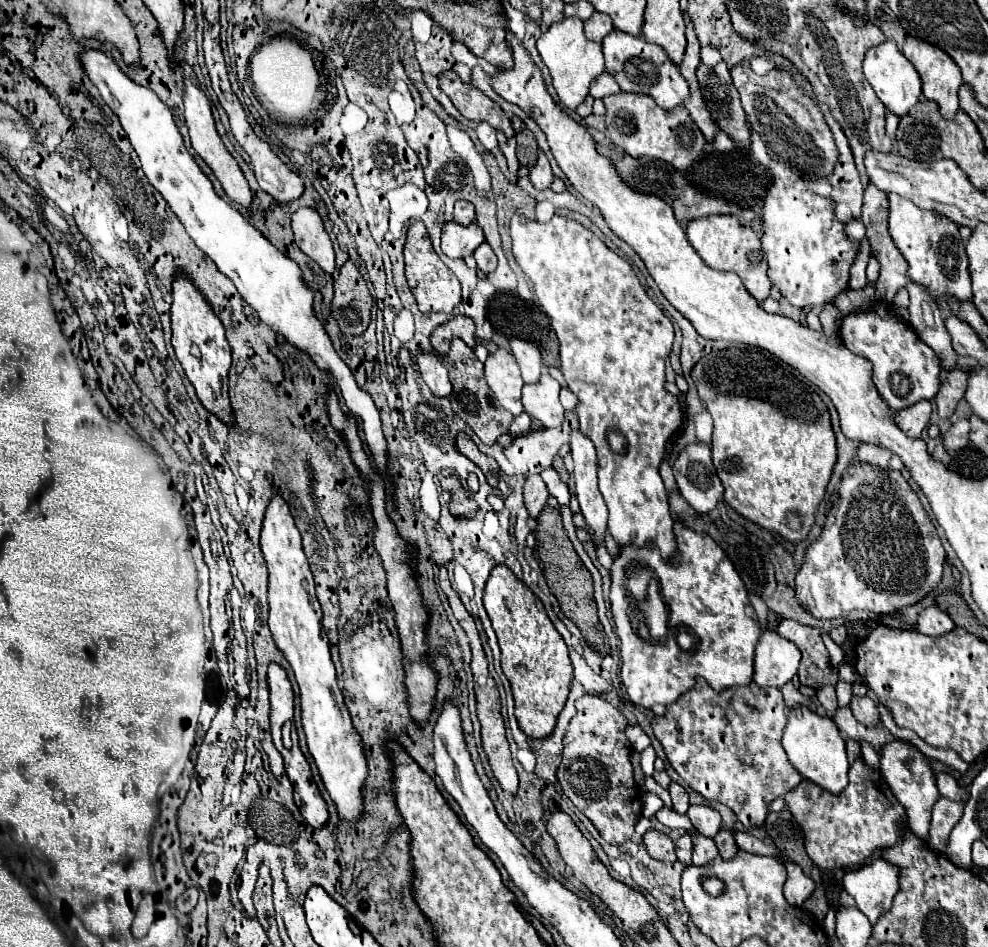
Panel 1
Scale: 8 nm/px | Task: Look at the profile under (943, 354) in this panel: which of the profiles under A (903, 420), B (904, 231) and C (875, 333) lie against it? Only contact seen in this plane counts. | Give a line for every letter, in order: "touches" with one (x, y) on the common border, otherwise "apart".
A: apart
B: touches (924, 290)
C: touches (925, 343)

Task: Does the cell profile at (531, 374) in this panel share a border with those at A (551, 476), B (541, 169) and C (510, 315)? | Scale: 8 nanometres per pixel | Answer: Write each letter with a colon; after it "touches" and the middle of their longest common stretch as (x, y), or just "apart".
A: apart
B: apart
C: touches (534, 345)

